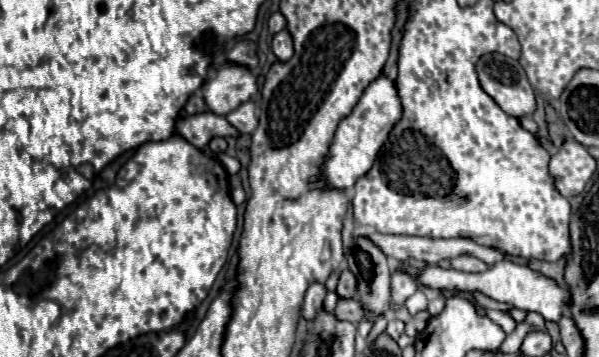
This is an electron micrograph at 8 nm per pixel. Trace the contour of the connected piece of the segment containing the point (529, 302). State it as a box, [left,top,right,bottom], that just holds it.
[409,261,569,321]

